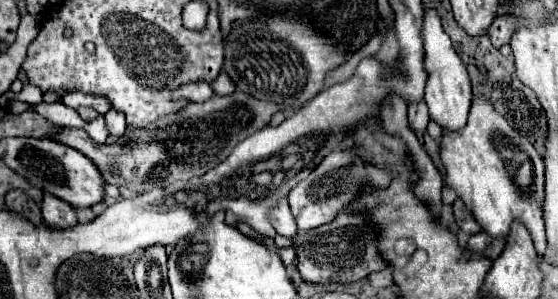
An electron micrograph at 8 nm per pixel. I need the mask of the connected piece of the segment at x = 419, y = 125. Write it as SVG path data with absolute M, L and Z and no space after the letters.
M424 101L420 103L408 103L408 123L410 123L410 129L420 133L420 131L426 131L428 127L428 107Z

